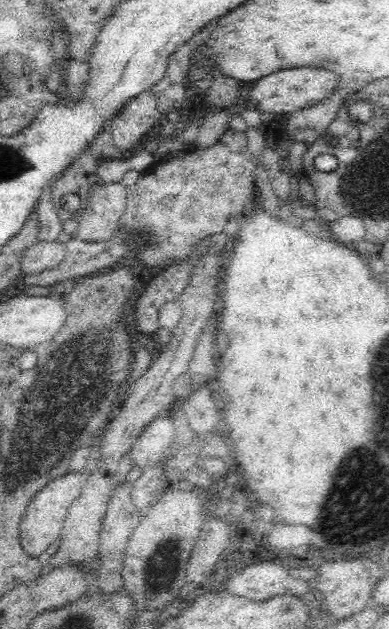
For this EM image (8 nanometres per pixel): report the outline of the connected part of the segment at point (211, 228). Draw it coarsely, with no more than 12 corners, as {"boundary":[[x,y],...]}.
{"boundary":[[222,143],[153,161],[109,241],[71,237],[49,287],[186,260],[254,200],[258,162]]}

